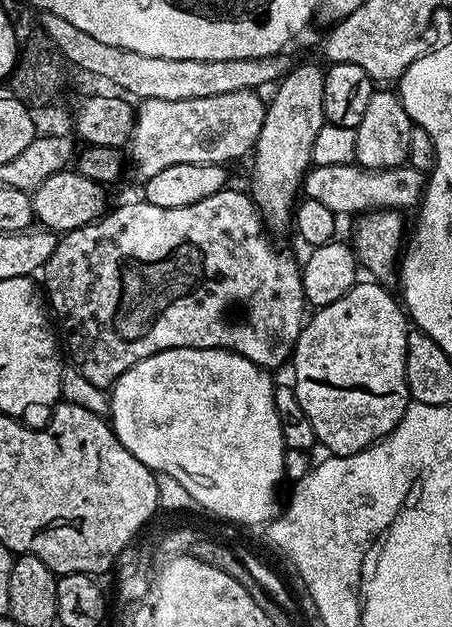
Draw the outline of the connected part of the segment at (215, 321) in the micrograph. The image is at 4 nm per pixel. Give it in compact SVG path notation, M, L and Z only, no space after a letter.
M225 186L218 194L210 194L210 198L202 198L202 202L194 202L190 206L178 206L174 210L166 210L162 206L143 202L124 204L121 208L116 208L113 212L112 210L113 208L92 224L82 225L80 229L63 233L57 239L54 254L50 254L42 269L42 277L44 276L42 288L46 293L47 303L58 321L67 355L68 352L72 355L71 363L79 372L86 374L86 378L90 378L94 386L105 390L111 389L117 378L126 374L130 366L142 362L142 358L150 358L162 350L175 348L225 348L242 354L242 358L250 358L250 362L269 370L277 370L276 368L282 367L283 364L285 367L291 361L300 332L306 323L306 311L304 312L306 301L300 277L302 268L298 260L296 264L294 257L287 256L286 253L279 252L274 245L268 244L268 236L264 233L266 231L264 217L256 209L256 203L247 191L235 192L232 186Z

